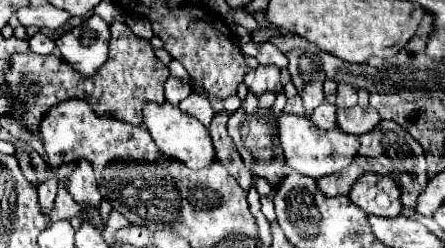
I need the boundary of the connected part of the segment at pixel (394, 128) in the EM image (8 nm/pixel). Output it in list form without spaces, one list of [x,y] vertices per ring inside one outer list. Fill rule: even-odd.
[[[380,120],[378,126],[374,126],[370,132],[358,136],[362,146],[360,146],[360,156],[368,156],[368,158],[382,158],[382,166],[386,170],[390,170],[390,174],[398,180],[400,184],[400,200],[404,206],[414,208],[414,198],[418,198],[418,194],[422,192],[422,188],[428,182],[428,174],[426,174],[426,158],[424,158],[424,150],[422,146],[396,122],[392,120]]]

